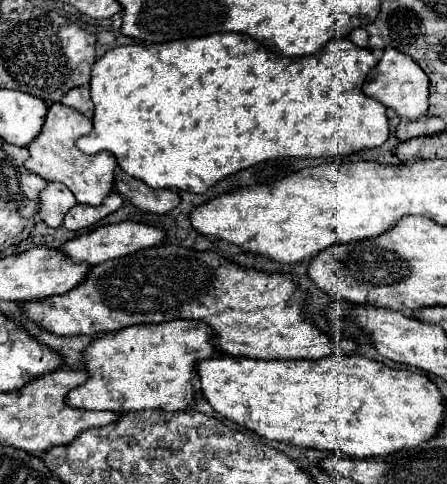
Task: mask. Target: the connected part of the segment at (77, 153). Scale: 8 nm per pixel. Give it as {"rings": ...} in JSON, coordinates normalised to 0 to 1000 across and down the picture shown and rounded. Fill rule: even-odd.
{"rings":[[[121,213],[107,225],[103,254],[85,279],[85,287],[63,300],[67,329],[58,333],[63,353],[98,366],[103,374],[143,378],[170,407],[174,419],[224,424],[246,399],[255,399],[255,353],[264,345],[260,324],[242,312],[224,312],[215,320],[192,320],[170,304],[170,287],[197,279],[197,246],[179,238],[170,225],[157,225],[139,213]]]}

